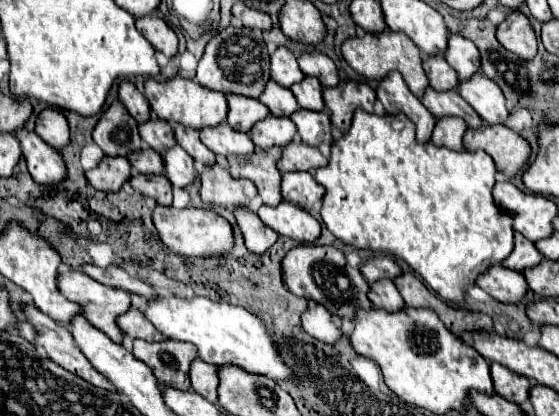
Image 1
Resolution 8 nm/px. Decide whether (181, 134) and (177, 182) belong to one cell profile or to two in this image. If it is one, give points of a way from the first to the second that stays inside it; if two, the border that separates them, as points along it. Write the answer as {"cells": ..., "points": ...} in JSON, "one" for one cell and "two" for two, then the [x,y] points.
{"cells":"two","points":[[177,143],[182,148],[184,148],[184,150],[186,150],[186,152],[188,152],[188,154],[195,160],[197,166]]}

